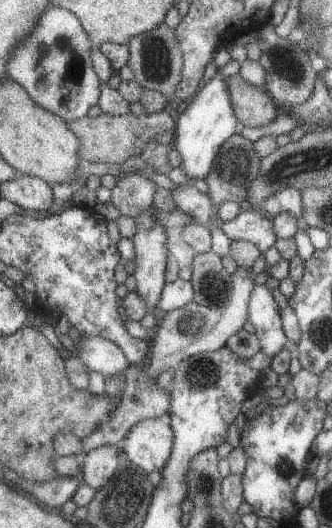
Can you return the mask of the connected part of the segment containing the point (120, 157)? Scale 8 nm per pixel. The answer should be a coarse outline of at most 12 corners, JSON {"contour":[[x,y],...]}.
{"contour":[[167,111],[84,116],[68,123],[81,160],[109,166],[145,143],[171,147]]}

